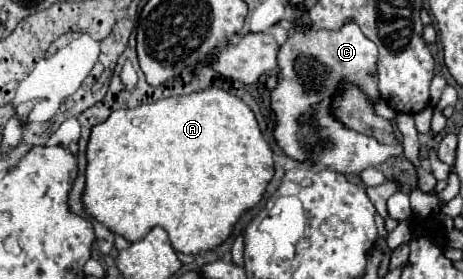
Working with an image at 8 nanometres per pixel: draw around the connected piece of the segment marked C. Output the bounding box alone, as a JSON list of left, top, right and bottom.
[271,21,401,175]

